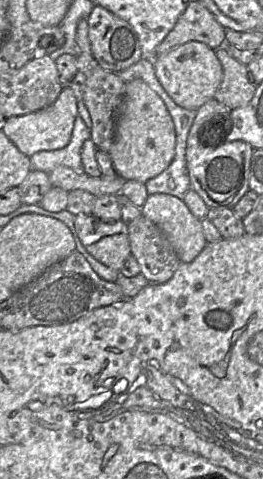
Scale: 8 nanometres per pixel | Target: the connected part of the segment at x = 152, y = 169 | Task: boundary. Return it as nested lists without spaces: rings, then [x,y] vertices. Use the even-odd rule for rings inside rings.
[[[140,78],[126,82],[108,152],[119,176],[126,181],[147,182],[168,168],[175,147],[175,126],[162,99]]]

